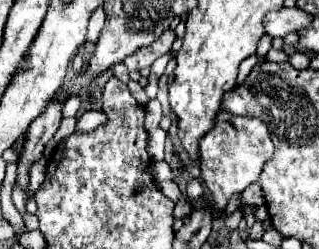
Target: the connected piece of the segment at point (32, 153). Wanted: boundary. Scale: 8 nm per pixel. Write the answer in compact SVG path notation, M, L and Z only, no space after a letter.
M49 102L45 112L35 118L35 122L31 122L29 130L27 130L27 142L23 146L23 154L19 156L19 162L17 162L17 186L27 192L27 186L29 186L29 170L31 166L43 158L43 150L47 146L47 142L55 136L59 124L61 124L61 108L57 102Z

